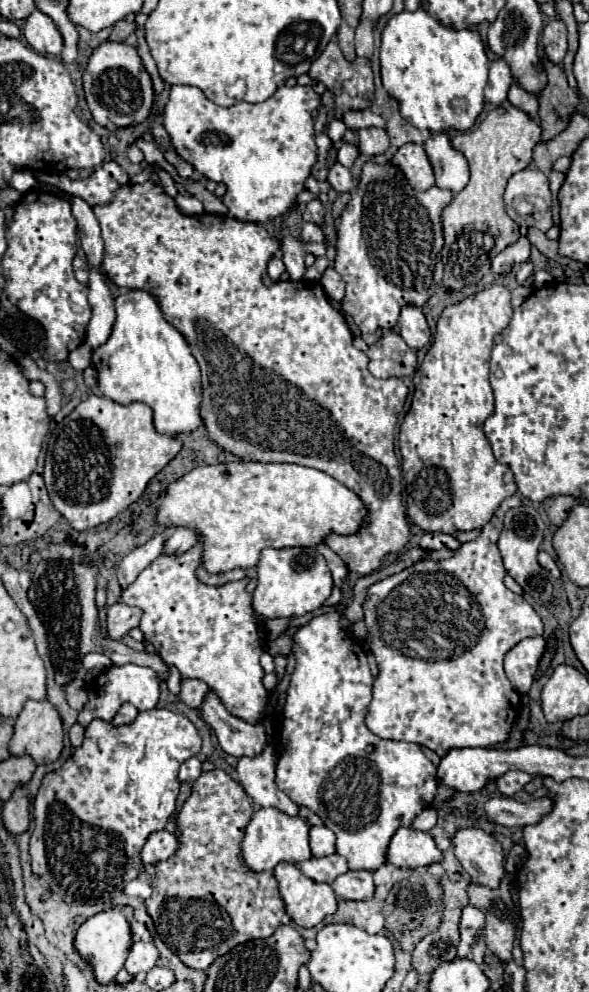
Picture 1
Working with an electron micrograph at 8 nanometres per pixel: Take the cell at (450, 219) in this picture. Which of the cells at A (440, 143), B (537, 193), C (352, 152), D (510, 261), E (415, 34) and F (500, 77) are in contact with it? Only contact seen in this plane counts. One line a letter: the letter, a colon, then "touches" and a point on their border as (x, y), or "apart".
A: touches (465, 160)
B: touches (504, 192)
C: apart
D: touches (500, 252)
E: touches (464, 130)
F: touches (500, 105)

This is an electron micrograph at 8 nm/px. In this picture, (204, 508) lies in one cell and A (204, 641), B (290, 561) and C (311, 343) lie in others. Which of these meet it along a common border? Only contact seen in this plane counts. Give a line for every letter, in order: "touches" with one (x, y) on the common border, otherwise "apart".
A: touches (201, 553)
B: touches (282, 547)
C: touches (329, 476)

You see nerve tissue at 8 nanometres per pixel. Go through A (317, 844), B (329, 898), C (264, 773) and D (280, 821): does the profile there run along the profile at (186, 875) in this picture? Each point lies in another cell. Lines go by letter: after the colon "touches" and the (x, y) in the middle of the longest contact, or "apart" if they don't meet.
A: apart
B: touches (279, 891)
C: touches (246, 793)
D: touches (241, 849)

